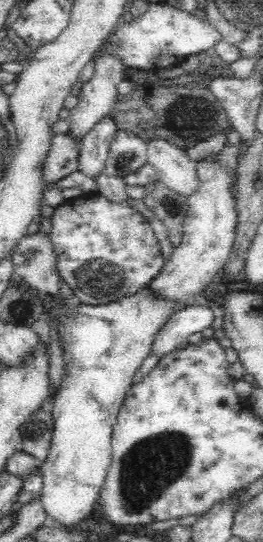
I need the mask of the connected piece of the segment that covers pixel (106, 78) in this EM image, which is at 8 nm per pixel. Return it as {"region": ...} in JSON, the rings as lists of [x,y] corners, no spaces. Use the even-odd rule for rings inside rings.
{"region":[[[102,54],[96,62],[94,68],[94,76],[88,79],[82,85],[82,93],[79,94],[80,102],[75,107],[69,110],[69,124],[67,134],[69,134],[75,142],[80,144],[82,138],[98,124],[101,120],[108,117],[109,114],[115,110],[115,103],[118,100],[119,93],[116,90],[116,85],[125,80],[126,68],[123,68],[121,60],[111,54]]]}

